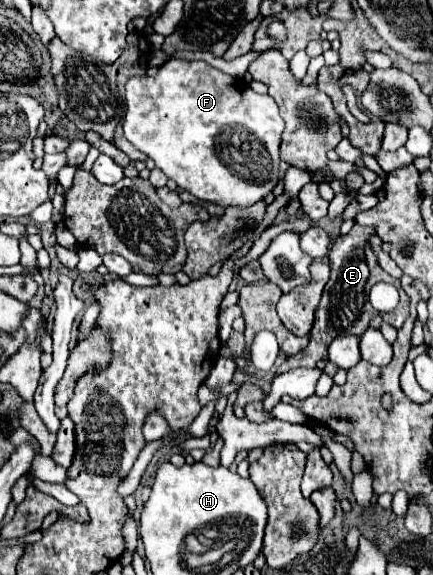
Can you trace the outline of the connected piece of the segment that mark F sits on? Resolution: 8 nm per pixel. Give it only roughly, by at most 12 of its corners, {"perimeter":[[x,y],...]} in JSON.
{"perimeter":[[204,60],[126,84],[126,140],[180,190],[282,178],[268,94]]}

